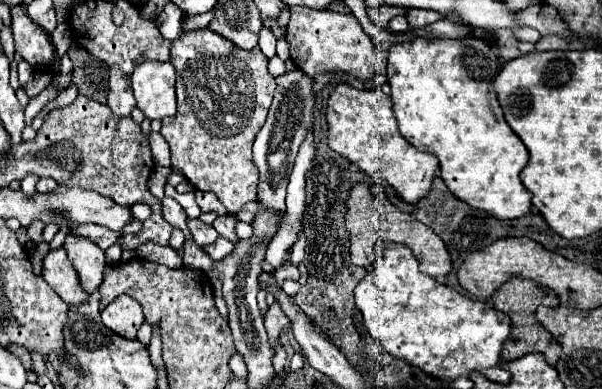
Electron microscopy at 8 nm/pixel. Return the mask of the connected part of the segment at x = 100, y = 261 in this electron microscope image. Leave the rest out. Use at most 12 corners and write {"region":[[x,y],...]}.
{"region":[[61,211],[51,215],[67,227],[67,251],[85,291],[101,285],[103,249],[89,237],[75,235],[75,225]]}

